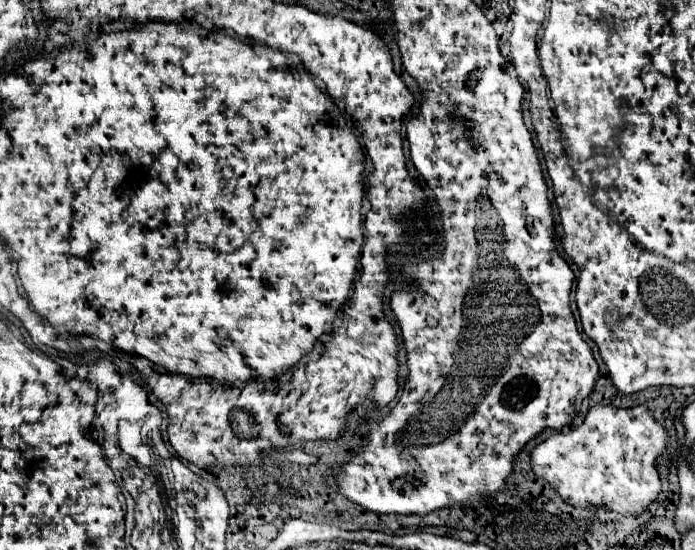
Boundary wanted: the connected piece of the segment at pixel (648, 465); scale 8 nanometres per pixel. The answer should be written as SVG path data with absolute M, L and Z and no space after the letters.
M596 405L572 433L554 433L536 445L532 469L552 483L570 505L604 505L624 515L640 515L660 493L656 459L664 453L666 445L668 433L646 405L632 409Z

